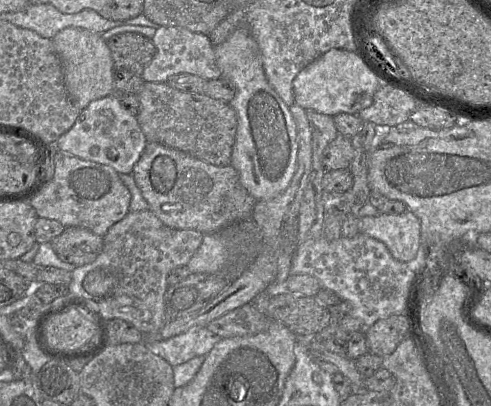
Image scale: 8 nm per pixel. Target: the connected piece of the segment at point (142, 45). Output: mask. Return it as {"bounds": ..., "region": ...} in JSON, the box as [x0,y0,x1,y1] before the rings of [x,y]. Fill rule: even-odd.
{"bounds":[106,32,156,76],"region":[[[136,32],[113,35],[106,44],[114,69],[126,69],[140,76],[156,53],[152,40]]]}

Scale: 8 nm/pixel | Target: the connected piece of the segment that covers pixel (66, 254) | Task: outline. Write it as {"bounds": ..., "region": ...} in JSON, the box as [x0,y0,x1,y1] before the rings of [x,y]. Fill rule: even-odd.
{"bounds":[50,227,103,267],"region":[[[66,227],[50,242],[60,260],[76,267],[95,261],[103,249],[103,243],[103,236],[82,227]]]}

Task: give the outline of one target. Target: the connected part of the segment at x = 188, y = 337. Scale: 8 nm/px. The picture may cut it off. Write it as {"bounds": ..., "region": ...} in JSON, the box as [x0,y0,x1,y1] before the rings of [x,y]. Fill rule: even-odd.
{"bounds":[143,327,220,367],"region":[[[193,327],[166,340],[143,343],[151,352],[164,358],[174,367],[194,357],[206,356],[220,340],[220,336],[206,327]]]}

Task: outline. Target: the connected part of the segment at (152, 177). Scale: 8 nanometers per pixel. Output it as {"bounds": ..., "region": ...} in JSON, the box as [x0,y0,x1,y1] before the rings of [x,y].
{"bounds":[132,142,256,234],"region":[[[148,142],[132,176],[150,210],[168,227],[209,234],[252,219],[256,200],[243,187],[231,164],[216,166],[181,150]]]}

